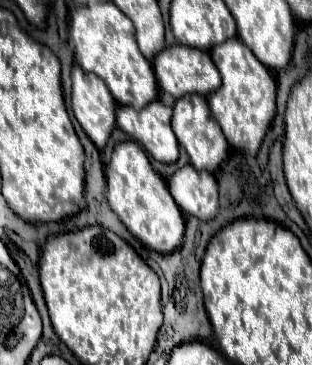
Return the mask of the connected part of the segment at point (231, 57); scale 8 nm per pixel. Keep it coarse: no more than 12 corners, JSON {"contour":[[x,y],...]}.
{"contour":[[240,38],[210,56],[208,94],[230,146],[256,154],[276,112],[274,76]]}

